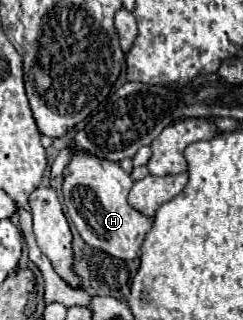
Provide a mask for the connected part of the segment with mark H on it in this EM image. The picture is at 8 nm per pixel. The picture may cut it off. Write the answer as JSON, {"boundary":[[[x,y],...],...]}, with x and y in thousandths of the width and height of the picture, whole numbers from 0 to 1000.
{"boundary":[[[321,472],[296,484],[255,572],[263,634],[296,697],[337,747],[395,778],[420,778],[486,809],[560,809],[626,691],[519,634],[551,566],[502,522],[453,497],[403,497],[370,472]]]}

